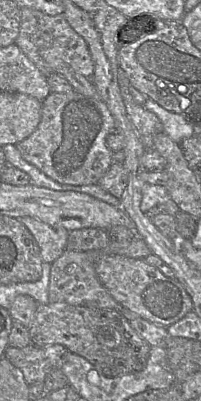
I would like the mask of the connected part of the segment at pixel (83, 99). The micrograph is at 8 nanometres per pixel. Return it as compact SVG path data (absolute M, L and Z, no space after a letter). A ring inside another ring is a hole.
M72 90L51 92L43 101L41 119L35 131L16 144L22 158L52 180L73 186L94 185L113 163L113 152L106 144L115 121L106 103Z

